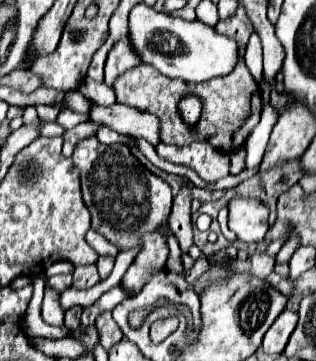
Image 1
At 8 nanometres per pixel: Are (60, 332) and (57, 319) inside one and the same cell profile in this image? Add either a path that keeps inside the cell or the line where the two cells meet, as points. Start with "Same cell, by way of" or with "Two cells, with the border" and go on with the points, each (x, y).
Two cells, with the border (42, 277), (43, 283), (45, 283), (45, 297), (43, 297), (42, 302), (43, 321), (45, 321), (45, 323), (48, 323), (49, 325), (64, 326)

